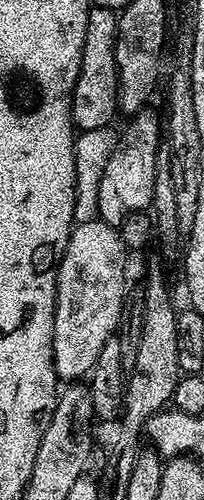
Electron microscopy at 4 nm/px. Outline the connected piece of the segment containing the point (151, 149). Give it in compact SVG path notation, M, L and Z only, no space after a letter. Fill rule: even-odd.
M143 112L136 119L138 121L129 127L128 134L125 137L123 134L122 140L117 144L114 155L102 175L102 183L98 189L98 207L96 211L99 220L106 222L107 225L118 227L129 213L139 213L147 210L153 204L155 195L155 159L162 140L162 133L160 133L159 119L148 112Z

